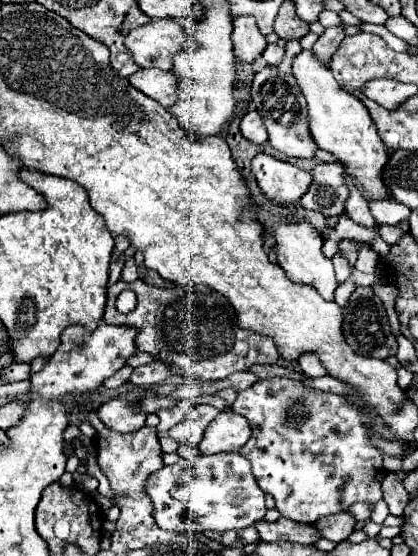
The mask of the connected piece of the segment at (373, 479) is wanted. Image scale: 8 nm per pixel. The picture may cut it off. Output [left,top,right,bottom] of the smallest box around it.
[231,377,385,523]

